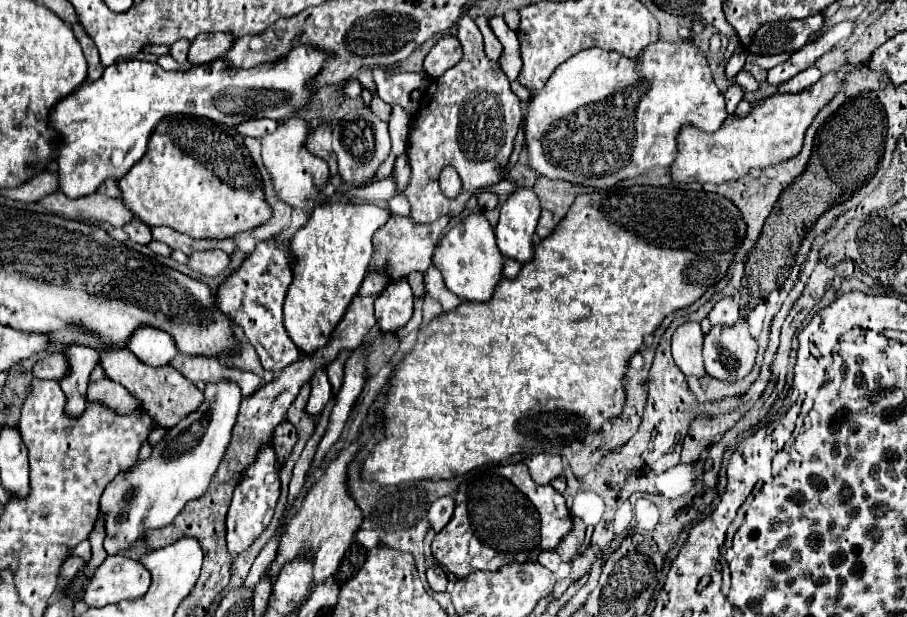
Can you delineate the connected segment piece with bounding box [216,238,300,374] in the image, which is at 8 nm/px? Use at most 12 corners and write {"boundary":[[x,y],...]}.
{"boundary":[[258,242],[216,304],[262,368],[300,358],[282,304],[294,278],[288,242]]}

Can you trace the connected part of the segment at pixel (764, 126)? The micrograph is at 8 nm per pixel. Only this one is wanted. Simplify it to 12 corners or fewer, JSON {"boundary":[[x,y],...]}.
{"boundary":[[838,72],[800,94],[684,126],[676,182],[738,180],[802,150],[816,114],[844,88]]}

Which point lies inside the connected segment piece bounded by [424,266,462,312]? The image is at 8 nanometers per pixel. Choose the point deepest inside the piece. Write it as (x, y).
(435, 288)

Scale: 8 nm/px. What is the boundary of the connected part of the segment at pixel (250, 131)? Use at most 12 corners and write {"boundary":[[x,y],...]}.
{"boundary":[[248,120],[236,130],[242,136],[262,138],[278,128],[278,122]]}

